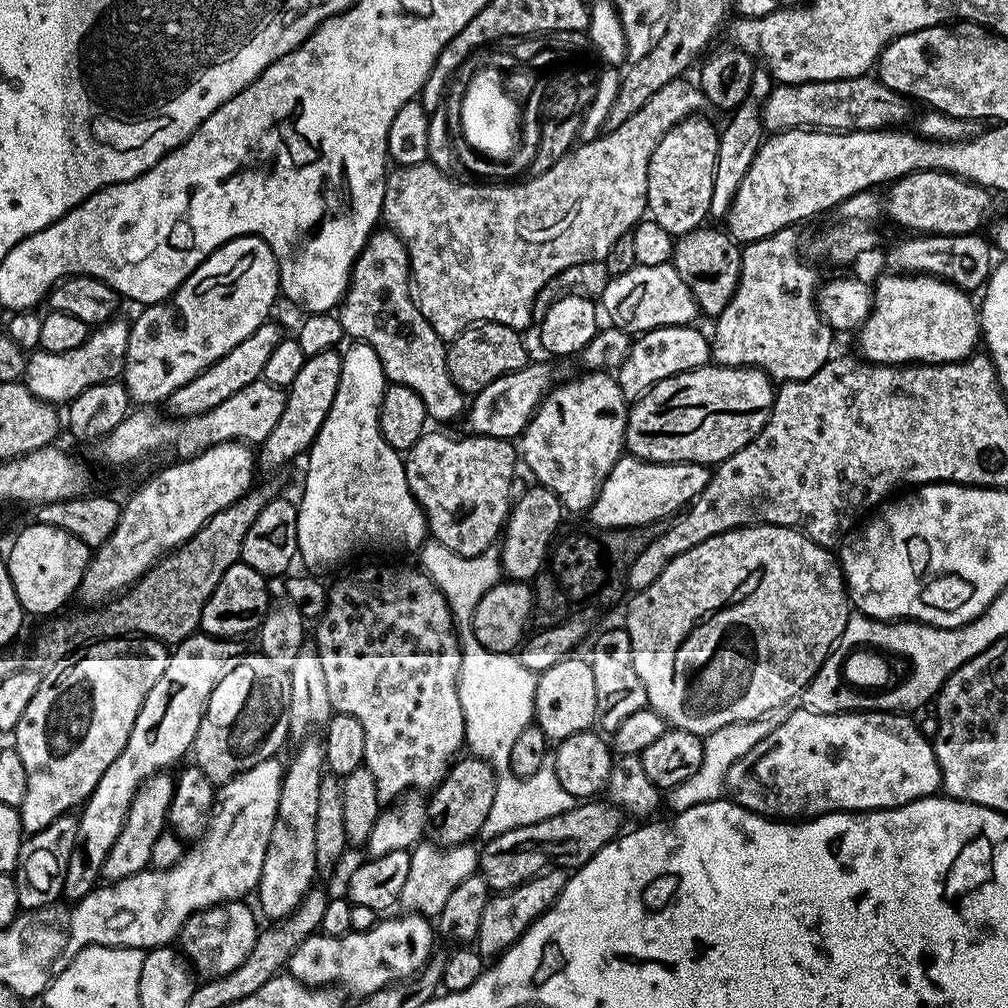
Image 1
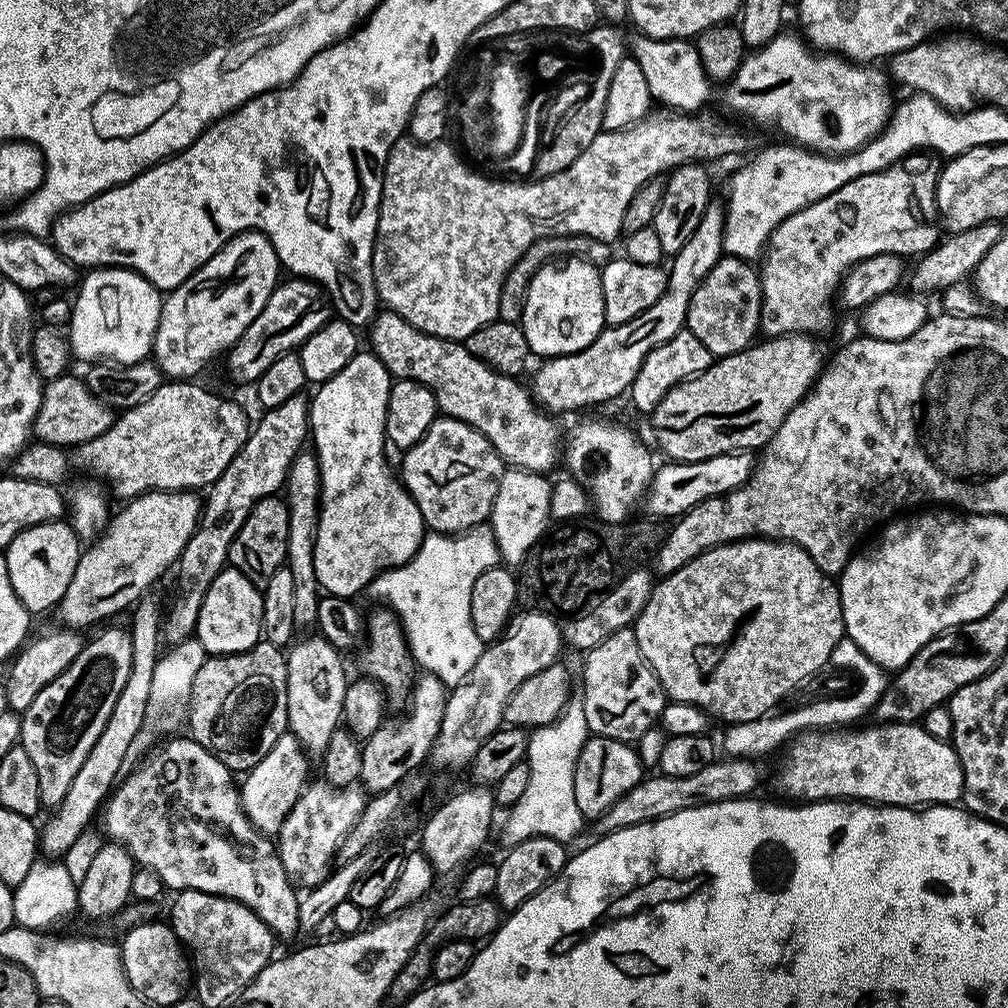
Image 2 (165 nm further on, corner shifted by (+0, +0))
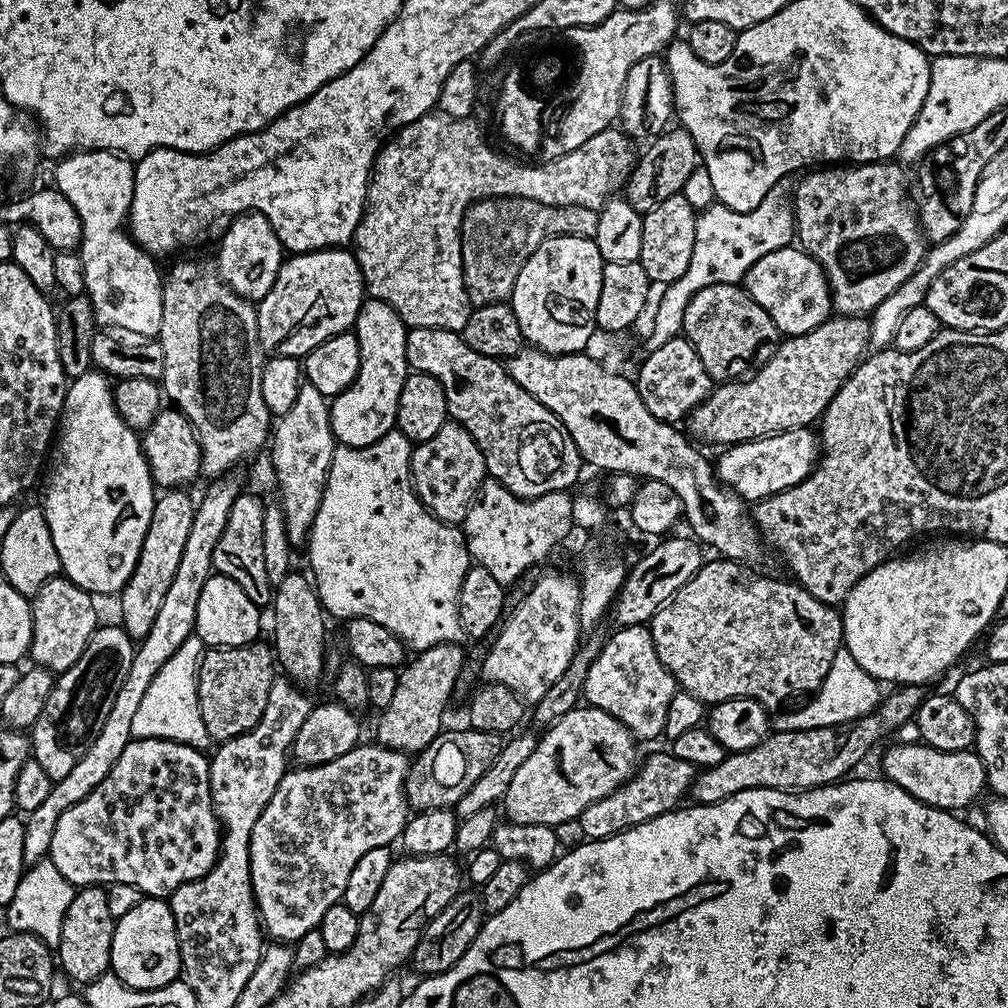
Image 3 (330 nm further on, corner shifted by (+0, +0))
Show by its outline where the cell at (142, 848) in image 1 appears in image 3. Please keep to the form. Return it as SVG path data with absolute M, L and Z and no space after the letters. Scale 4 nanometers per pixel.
M84 886L76 891L70 902L70 910L66 910L66 918L62 918L62 938L58 945L58 968L65 972L74 983L87 986L91 980L105 975L112 963L112 939L116 929L116 920L110 914L107 902L107 891L100 886Z

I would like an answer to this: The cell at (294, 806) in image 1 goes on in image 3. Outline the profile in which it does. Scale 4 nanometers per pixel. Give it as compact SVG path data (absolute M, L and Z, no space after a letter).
M297 570L289 571L280 584L275 585L270 611L276 615L276 644L274 656L283 675L293 684L305 689L312 687L324 676L324 620L326 613L320 604L320 595L313 581Z

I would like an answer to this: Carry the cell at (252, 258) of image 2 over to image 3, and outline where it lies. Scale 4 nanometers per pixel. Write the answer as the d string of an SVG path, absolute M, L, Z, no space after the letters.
M245 212L236 217L224 235L219 237L220 257L214 260L215 267L224 279L242 299L259 302L274 286L274 278L278 278L280 265L286 259L285 249L280 247L278 234L270 226L270 222L261 212Z

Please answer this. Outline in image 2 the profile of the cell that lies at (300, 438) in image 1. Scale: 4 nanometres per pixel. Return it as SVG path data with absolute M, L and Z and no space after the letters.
M301 394L286 398L282 406L267 409L264 417L251 425L246 442L230 466L226 466L223 474L207 489L208 497L203 497L200 521L196 523L190 542L186 542L180 559L174 565L176 593L172 596L172 605L169 608L167 605L162 616L162 640L165 645L193 639L206 590L210 590L210 582L214 582L214 578L218 578L220 571L228 564L230 542L234 542L238 530L242 530L242 522L246 522L257 502L267 496L275 496L283 489L294 458L305 447L310 436L309 407L309 397Z

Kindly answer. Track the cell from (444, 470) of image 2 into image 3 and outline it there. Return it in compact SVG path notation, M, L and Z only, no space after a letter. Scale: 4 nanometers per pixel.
M449 422L426 442L415 445L410 461L412 488L425 508L444 524L463 525L481 484L486 479L484 455L462 425Z

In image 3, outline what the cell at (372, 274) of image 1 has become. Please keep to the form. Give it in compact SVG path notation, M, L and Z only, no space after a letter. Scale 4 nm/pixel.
M408 328L406 358L411 371L425 372L440 380L446 394L449 417L462 425L472 435L474 442L478 442L484 455L485 473L491 479L499 480L503 488L510 490L510 494L521 496L524 500L571 489L571 484L579 478L582 469L580 452L560 419L550 414L550 410L546 410L538 398L526 394L526 390L522 390L522 386L510 378L507 367L501 361L470 350L461 333L441 328Z

